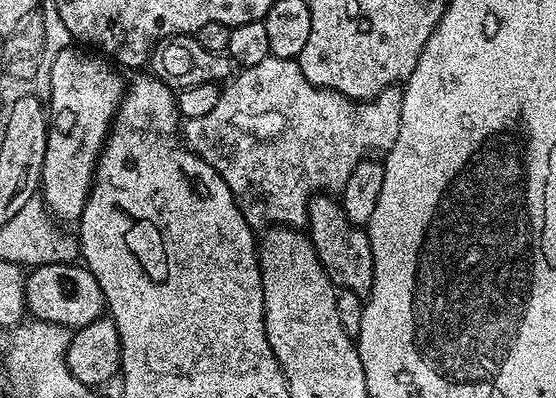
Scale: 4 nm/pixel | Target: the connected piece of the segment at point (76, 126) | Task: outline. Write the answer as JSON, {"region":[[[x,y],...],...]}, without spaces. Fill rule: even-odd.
{"region":[[[79,46],[61,50],[53,58],[53,70],[49,70],[51,99],[45,104],[49,119],[41,199],[56,221],[75,222],[83,213],[99,149],[125,91],[125,80],[114,70],[102,55]]]}

